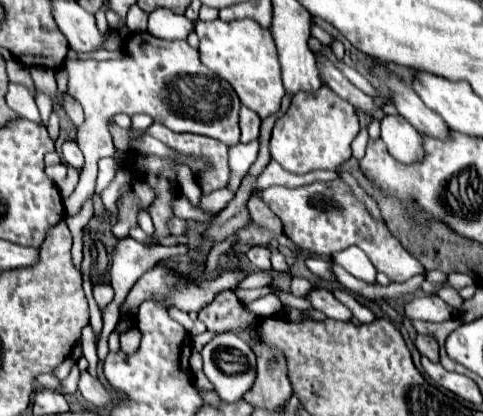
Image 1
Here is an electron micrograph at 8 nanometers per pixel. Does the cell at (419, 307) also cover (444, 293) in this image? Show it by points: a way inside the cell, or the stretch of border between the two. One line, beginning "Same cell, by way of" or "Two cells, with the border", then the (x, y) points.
Two cells, with the border (437, 295), (439, 296), (439, 298), (441, 298), (441, 300), (444, 300), (449, 306), (456, 308), (458, 311)

